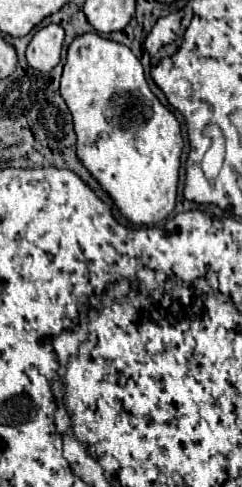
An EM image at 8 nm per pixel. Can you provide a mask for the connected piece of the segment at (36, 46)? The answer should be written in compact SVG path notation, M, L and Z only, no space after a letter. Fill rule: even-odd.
M51 23L41 27L27 47L27 63L37 71L51 71L61 59L63 39L65 33L61 25Z

